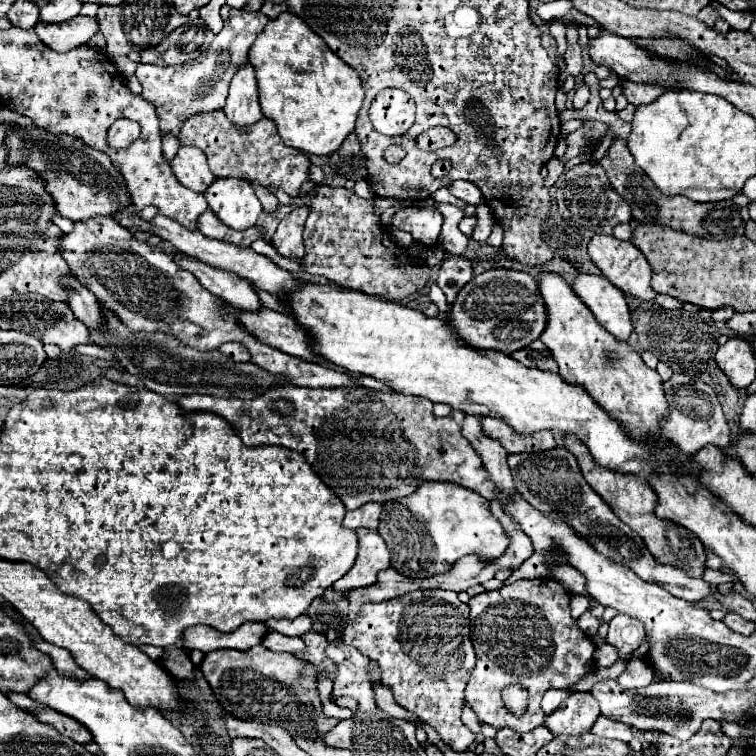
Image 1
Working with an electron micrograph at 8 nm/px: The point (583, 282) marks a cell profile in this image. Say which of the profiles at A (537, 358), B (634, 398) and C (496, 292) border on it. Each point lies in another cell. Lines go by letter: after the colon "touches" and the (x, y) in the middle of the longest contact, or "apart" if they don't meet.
A: apart
B: touches (596, 318)
C: apart

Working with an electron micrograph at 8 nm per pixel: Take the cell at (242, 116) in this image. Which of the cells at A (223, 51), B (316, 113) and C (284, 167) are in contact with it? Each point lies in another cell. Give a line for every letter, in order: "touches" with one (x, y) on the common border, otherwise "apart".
A: touches (230, 82)
B: touches (257, 86)
C: touches (235, 123)

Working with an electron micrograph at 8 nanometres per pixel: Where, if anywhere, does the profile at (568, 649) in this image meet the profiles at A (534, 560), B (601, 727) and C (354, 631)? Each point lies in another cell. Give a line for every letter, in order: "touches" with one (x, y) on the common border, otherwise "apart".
A: touches (528, 579)
B: apart
C: touches (474, 651)

